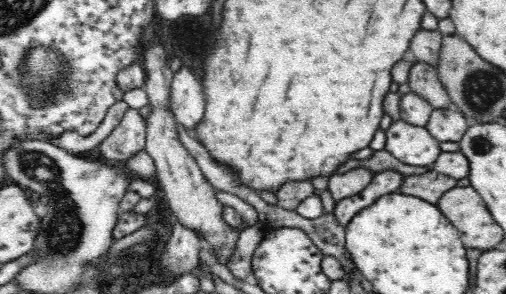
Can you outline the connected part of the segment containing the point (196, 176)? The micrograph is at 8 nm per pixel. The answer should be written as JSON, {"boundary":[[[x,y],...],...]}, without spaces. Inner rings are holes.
{"boundary":[[[162,43],[146,44],[140,56],[141,67],[145,71],[146,79],[141,89],[146,92],[147,103],[151,107],[150,114],[145,119],[145,150],[152,156],[156,164],[158,181],[160,181],[169,201],[166,208],[170,217],[180,220],[185,227],[200,232],[204,239],[212,245],[211,251],[216,259],[225,264],[228,256],[232,253],[239,233],[233,231],[232,227],[222,219],[223,205],[216,200],[212,185],[204,180],[203,171],[198,162],[180,140],[179,123],[170,108],[175,70],[170,68],[169,58],[166,56]]]}

